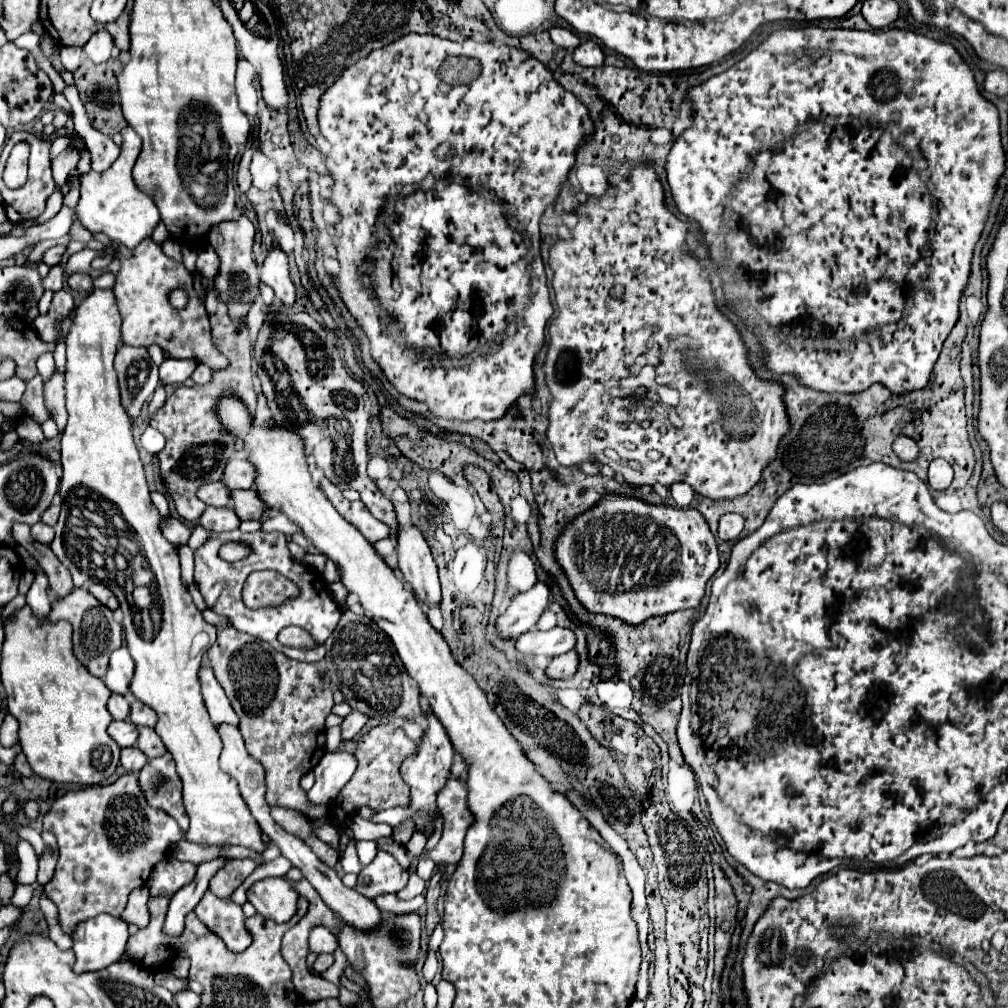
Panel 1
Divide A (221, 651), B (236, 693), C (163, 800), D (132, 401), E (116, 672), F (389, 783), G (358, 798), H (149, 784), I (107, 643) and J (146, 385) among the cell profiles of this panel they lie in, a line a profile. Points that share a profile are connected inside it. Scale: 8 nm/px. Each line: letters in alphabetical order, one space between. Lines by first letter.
A B
C H
D J
E
F G
I

